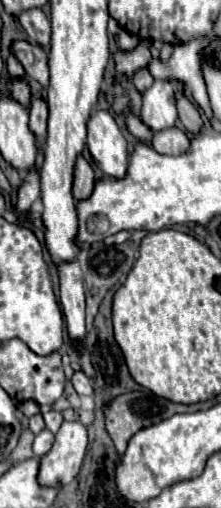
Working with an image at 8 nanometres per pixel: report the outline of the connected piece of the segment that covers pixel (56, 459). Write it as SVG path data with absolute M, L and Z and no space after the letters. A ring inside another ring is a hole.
M63 421L55 433L51 451L41 457L39 483L45 487L59 487L71 483L81 469L87 451L87 427L81 421Z

